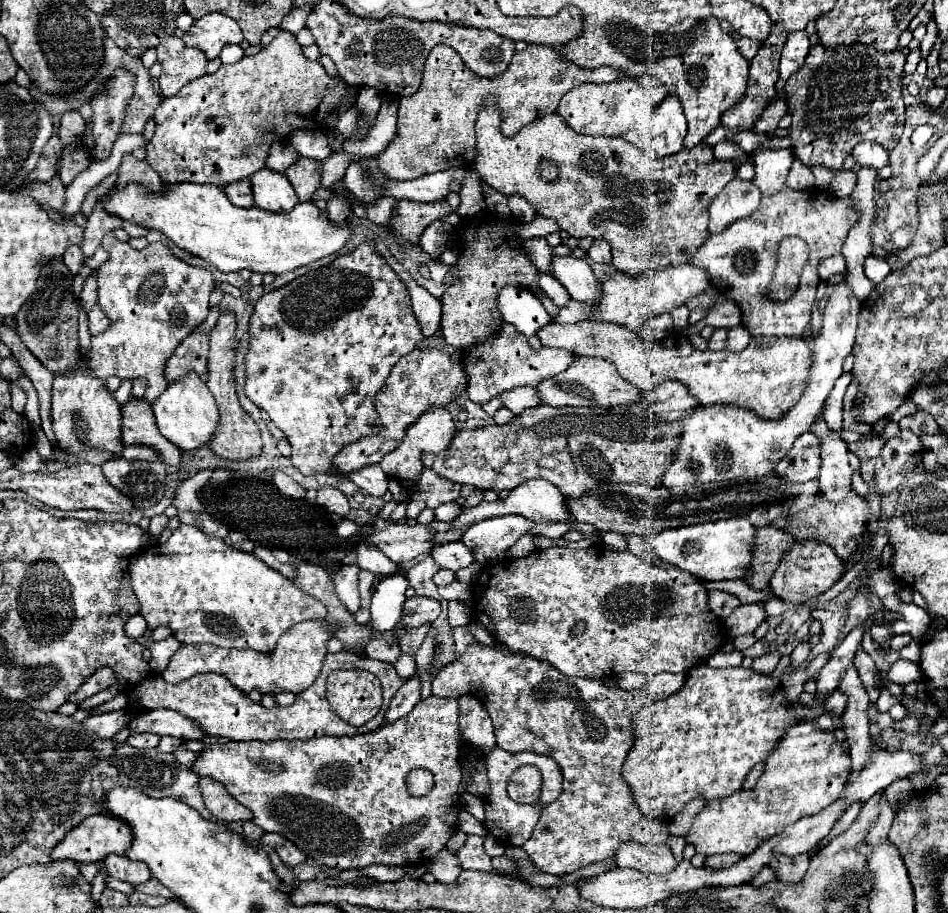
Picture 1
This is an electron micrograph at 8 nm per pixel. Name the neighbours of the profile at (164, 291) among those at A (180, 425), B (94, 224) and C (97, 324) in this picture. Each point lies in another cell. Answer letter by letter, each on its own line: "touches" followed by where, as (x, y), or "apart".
A: touches (160, 394)
B: touches (104, 235)
C: touches (105, 317)

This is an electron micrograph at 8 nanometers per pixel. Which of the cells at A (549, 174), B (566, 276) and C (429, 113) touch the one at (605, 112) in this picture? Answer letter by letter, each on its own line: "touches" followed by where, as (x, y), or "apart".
A: apart
B: apart
C: touches (584, 83)

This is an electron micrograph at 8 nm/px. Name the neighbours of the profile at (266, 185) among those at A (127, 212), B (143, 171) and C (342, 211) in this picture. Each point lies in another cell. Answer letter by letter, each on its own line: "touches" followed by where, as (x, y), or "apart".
A: touches (274, 211)
B: apart
C: apart

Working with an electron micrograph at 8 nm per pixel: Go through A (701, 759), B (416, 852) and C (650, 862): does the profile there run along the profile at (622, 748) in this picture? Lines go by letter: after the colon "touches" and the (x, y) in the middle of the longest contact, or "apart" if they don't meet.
A: touches (626, 757)
B: touches (443, 697)
C: touches (638, 842)

